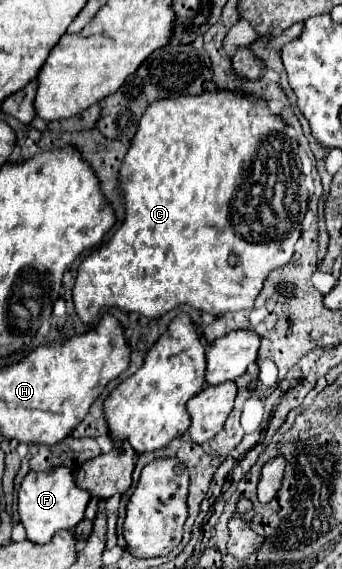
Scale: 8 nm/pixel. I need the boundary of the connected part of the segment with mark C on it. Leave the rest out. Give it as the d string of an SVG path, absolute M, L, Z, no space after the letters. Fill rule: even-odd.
M212 90L212 92L202 92L200 96L160 98L154 104L150 104L150 108L146 108L138 124L138 132L122 162L120 188L126 198L126 220L108 242L82 260L72 290L76 312L86 324L92 322L98 310L104 306L118 306L128 312L144 314L148 318L160 318L164 312L180 304L190 304L200 312L214 312L216 316L222 316L224 312L252 308L258 292L262 290L262 282L266 280L266 276L274 268L288 264L290 258L294 256L294 246L300 238L300 226L308 210L308 190L302 174L302 160L298 156L298 142L288 140L286 122L280 116L272 114L264 100L246 98L244 94L232 90Z

